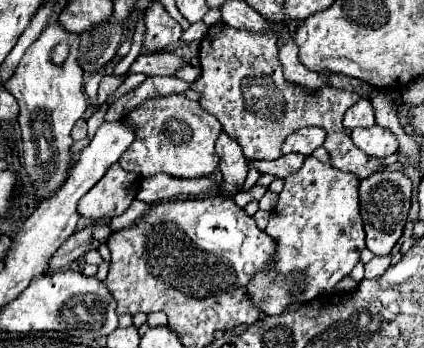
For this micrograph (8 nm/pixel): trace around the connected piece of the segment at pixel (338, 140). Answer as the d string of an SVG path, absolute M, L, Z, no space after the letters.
M218 22L210 26L200 40L198 58L202 74L196 82L188 83L174 76L152 76L136 90L116 100L108 108L106 120L114 122L124 118L124 114L128 114L146 98L181 94L192 89L202 94L200 106L204 110L210 110L210 114L220 120L224 132L242 146L242 152L248 160L276 160L282 156L280 146L288 138L288 134L306 126L320 126L326 131L323 147L330 154L330 164L336 170L352 172L360 180L382 172L382 160L374 160L362 154L362 150L352 144L352 138L342 126L344 112L354 106L360 96L356 92L346 92L332 86L318 90L318 94L302 94L298 86L286 82L276 52L278 46L274 30L270 30L270 34L254 34L254 30L238 30L226 26L224 22Z

